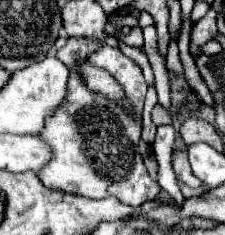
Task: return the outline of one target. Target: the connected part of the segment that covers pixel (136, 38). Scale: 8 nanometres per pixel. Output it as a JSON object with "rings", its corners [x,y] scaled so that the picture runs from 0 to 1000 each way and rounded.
{"rings":[[[484,94],[493,106],[502,106],[520,123],[520,153],[564,191],[600,196],[600,200],[636,200],[640,191],[640,162],[631,123],[618,111],[604,111],[591,119],[591,128],[569,145],[551,149],[538,132],[538,123],[516,111],[511,102],[498,102],[498,94]]]}

